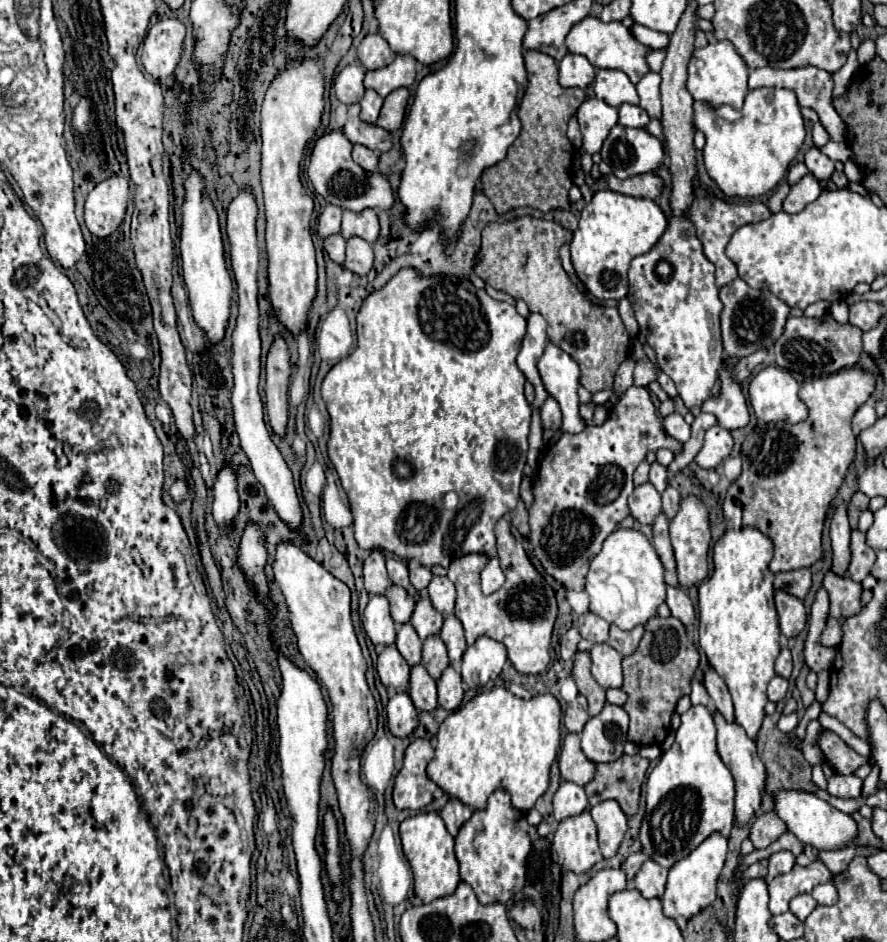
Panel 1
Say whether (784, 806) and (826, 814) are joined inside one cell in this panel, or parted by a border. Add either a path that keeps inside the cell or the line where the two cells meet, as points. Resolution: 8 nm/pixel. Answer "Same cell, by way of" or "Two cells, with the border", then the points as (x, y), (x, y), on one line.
Same cell, by way of (806, 809)

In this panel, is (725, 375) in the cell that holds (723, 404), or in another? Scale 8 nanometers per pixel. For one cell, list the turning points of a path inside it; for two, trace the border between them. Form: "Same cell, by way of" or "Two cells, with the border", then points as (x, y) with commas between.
Same cell, by way of (726, 390)

